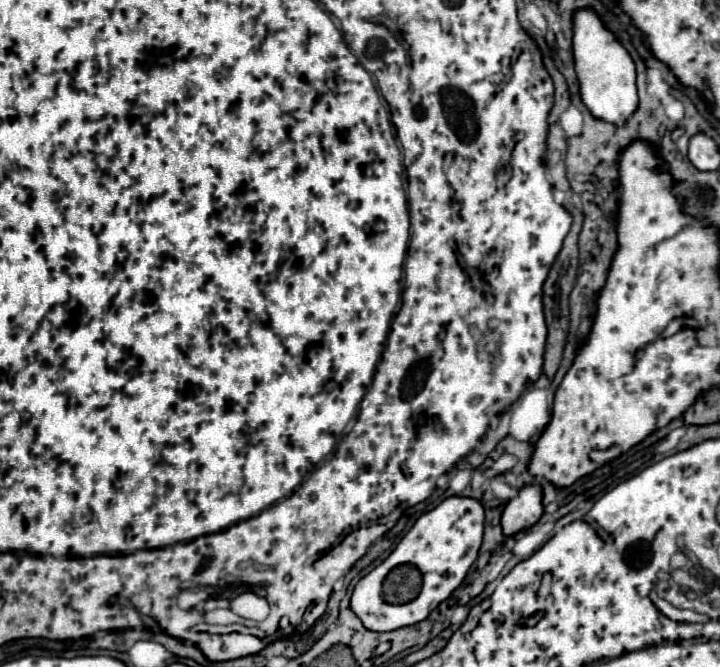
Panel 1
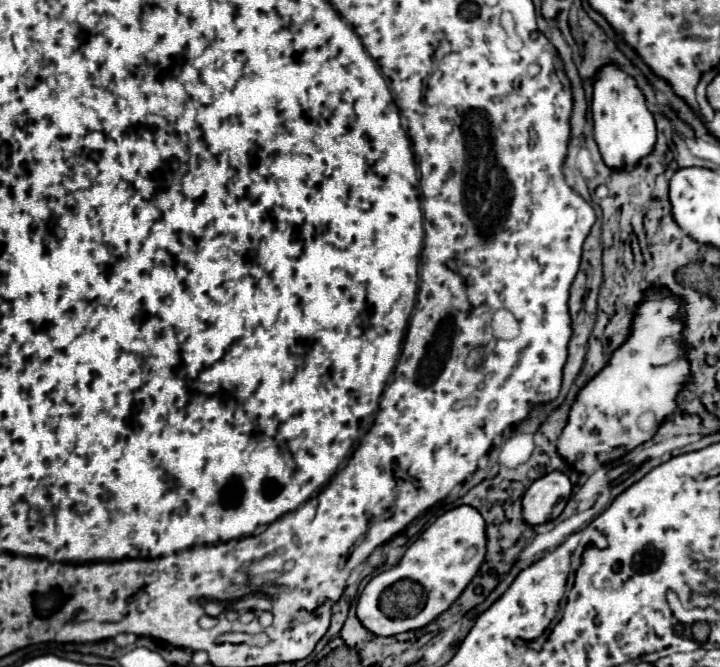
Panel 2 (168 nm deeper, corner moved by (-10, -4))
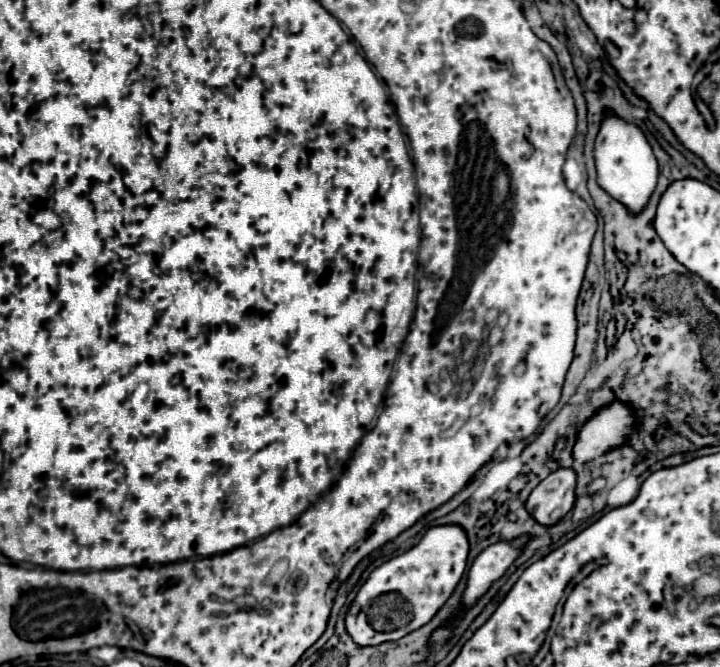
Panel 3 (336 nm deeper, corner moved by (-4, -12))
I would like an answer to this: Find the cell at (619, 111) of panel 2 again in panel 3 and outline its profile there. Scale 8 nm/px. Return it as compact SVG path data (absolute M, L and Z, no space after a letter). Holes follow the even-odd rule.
M606 110L594 142L594 160L598 170L598 184L630 212L638 214L648 204L648 198L654 192L658 180L658 162L644 132L636 124L626 122L624 118Z

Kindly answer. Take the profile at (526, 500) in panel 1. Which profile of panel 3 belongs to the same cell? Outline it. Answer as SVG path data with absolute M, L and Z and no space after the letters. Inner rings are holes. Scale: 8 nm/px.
M558 468L544 478L528 496L528 514L544 526L554 526L574 506L576 474L572 468Z

